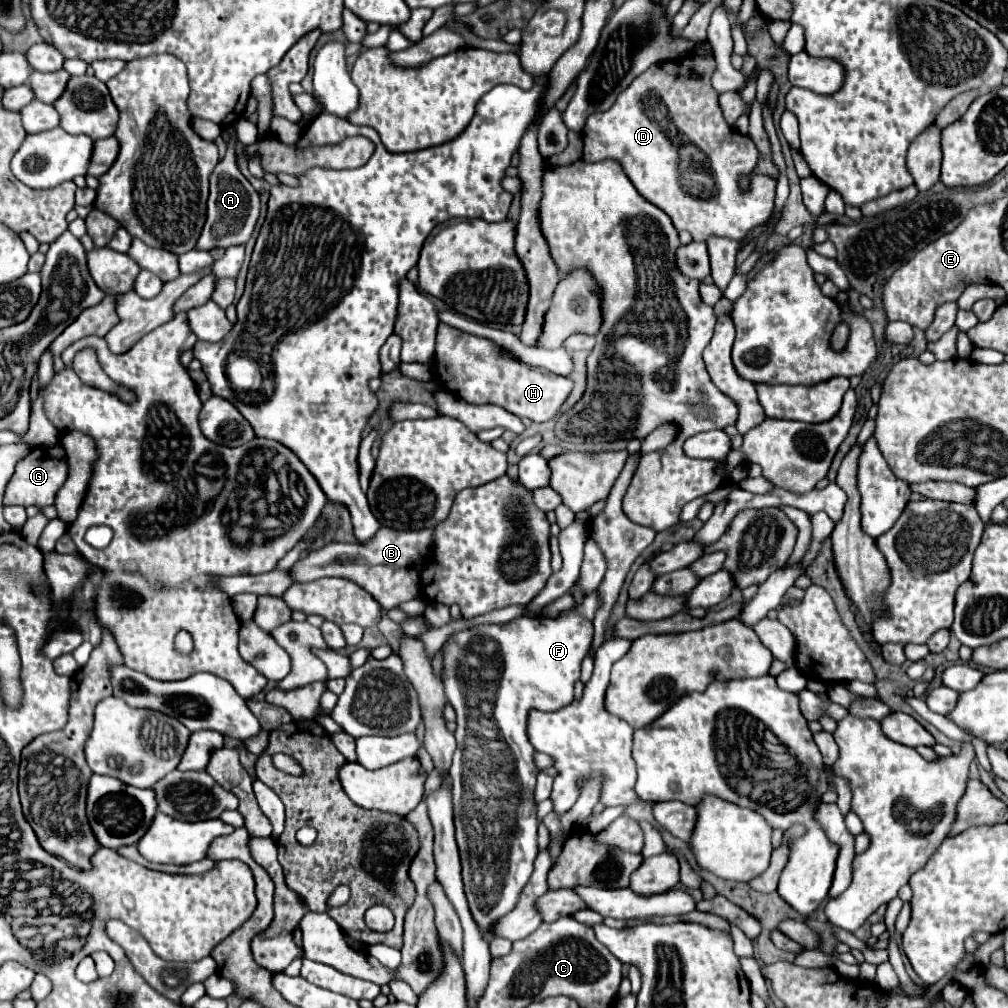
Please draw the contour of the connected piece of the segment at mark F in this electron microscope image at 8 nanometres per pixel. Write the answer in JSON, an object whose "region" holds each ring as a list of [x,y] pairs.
{"region":[[[578,580],[574,582],[570,596],[574,598],[574,606],[564,616],[522,616],[508,624],[476,626],[472,630],[456,632],[444,644],[444,686],[446,696],[458,714],[458,748],[450,766],[456,842],[460,848],[468,906],[474,914],[474,922],[482,926],[486,940],[492,938],[494,922],[504,918],[518,904],[520,892],[528,884],[538,856],[538,804],[534,802],[534,782],[540,770],[534,764],[536,750],[526,734],[528,714],[530,710],[554,712],[574,700],[574,684],[580,680],[580,664],[592,644],[592,622],[576,612],[582,598],[586,598],[586,594],[578,590]]]}

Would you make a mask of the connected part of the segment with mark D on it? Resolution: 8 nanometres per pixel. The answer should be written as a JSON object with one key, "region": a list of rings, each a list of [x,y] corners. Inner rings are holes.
{"region":[[[692,54],[691,56],[685,56],[685,58],[679,60],[666,60],[658,62],[658,64],[654,64],[654,66],[650,66],[646,72],[642,72],[618,98],[616,98],[616,102],[614,102],[614,106],[610,108],[610,110],[606,110],[606,112],[602,112],[602,114],[592,114],[590,118],[588,118],[588,122],[586,122],[586,126],[584,126],[584,132],[582,132],[582,140],[584,140],[584,160],[586,162],[598,162],[598,160],[604,160],[604,158],[614,158],[614,160],[618,160],[620,164],[622,164],[622,168],[624,168],[624,172],[626,172],[626,176],[632,180],[632,184],[636,186],[636,190],[648,200],[648,202],[652,202],[654,206],[658,206],[660,210],[664,210],[672,220],[674,220],[674,226],[676,226],[676,230],[686,230],[686,232],[690,232],[692,234],[692,238],[694,240],[708,240],[708,236],[710,234],[716,234],[716,236],[724,236],[724,238],[732,238],[732,240],[740,240],[740,238],[744,238],[754,226],[758,226],[758,224],[762,224],[762,222],[766,222],[768,218],[770,218],[770,214],[772,214],[772,210],[774,210],[774,196],[776,196],[776,178],[772,178],[772,176],[766,176],[766,174],[754,174],[752,176],[752,186],[750,186],[750,192],[740,192],[740,188],[738,188],[738,178],[742,176],[742,174],[752,174],[752,170],[756,168],[756,164],[758,164],[758,160],[760,160],[760,152],[758,152],[758,148],[756,148],[756,144],[752,142],[752,138],[750,136],[744,136],[744,134],[740,134],[740,132],[736,132],[734,128],[730,128],[728,124],[726,124],[726,120],[724,120],[724,116],[722,116],[722,108],[720,108],[720,104],[718,104],[718,92],[712,88],[712,84],[710,84],[710,78],[712,78],[712,74],[714,74],[714,70],[716,70],[716,62],[714,62],[714,56],[698,56],[698,54]]]}

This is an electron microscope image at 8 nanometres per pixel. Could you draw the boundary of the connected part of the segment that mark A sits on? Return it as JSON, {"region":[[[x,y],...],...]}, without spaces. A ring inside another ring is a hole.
{"region":[[[230,126],[228,132],[232,134],[232,140],[228,142],[228,152],[218,162],[218,166],[214,168],[214,174],[210,174],[208,218],[206,218],[202,236],[198,238],[198,244],[196,244],[196,248],[200,248],[200,250],[246,244],[248,238],[252,236],[252,230],[254,230],[258,214],[260,214],[260,196],[236,166],[236,148],[234,148],[236,132],[234,132],[234,126]]]}

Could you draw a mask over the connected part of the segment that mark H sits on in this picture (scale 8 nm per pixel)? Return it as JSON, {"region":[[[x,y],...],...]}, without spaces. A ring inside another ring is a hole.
{"region":[[[440,324],[436,330],[434,362],[444,370],[436,372],[440,386],[448,388],[454,396],[460,396],[468,404],[498,404],[518,418],[530,418],[532,422],[550,420],[572,390],[572,380],[566,376],[514,360],[494,342],[460,332],[448,324]]]}

